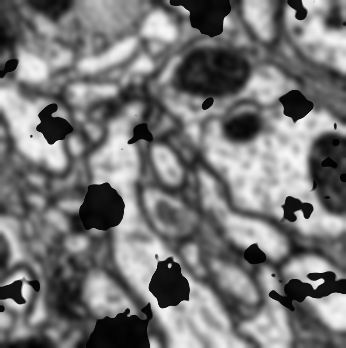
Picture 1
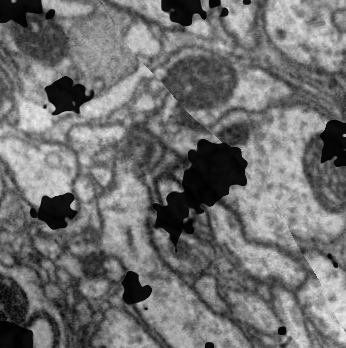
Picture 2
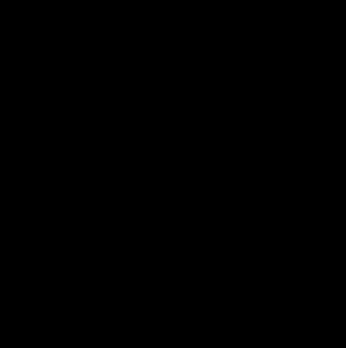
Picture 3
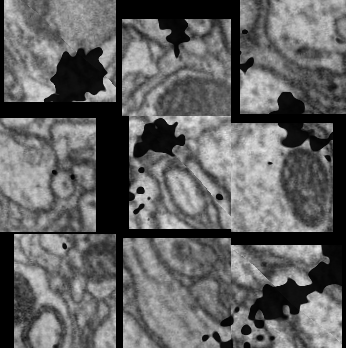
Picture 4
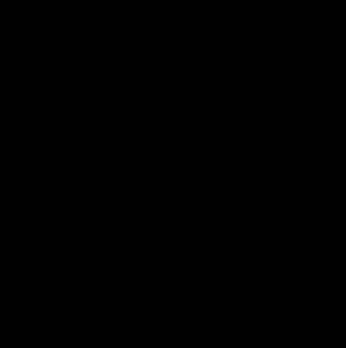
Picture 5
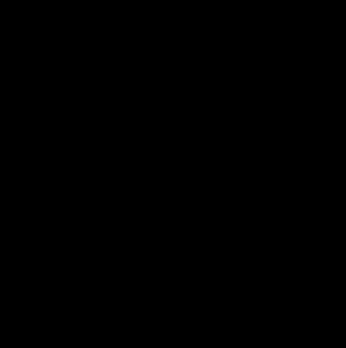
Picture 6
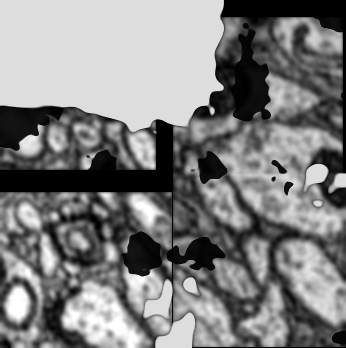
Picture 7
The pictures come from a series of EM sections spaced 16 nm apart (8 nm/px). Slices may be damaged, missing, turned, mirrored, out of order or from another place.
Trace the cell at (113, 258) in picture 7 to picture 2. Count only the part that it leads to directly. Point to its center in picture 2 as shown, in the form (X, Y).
(113, 269)

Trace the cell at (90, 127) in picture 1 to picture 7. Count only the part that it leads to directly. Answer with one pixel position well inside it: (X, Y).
(85, 132)

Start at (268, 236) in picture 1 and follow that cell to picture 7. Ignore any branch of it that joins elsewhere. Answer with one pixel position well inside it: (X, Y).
(218, 196)

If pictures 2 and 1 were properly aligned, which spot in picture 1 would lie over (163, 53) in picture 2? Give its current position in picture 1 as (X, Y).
(179, 40)

